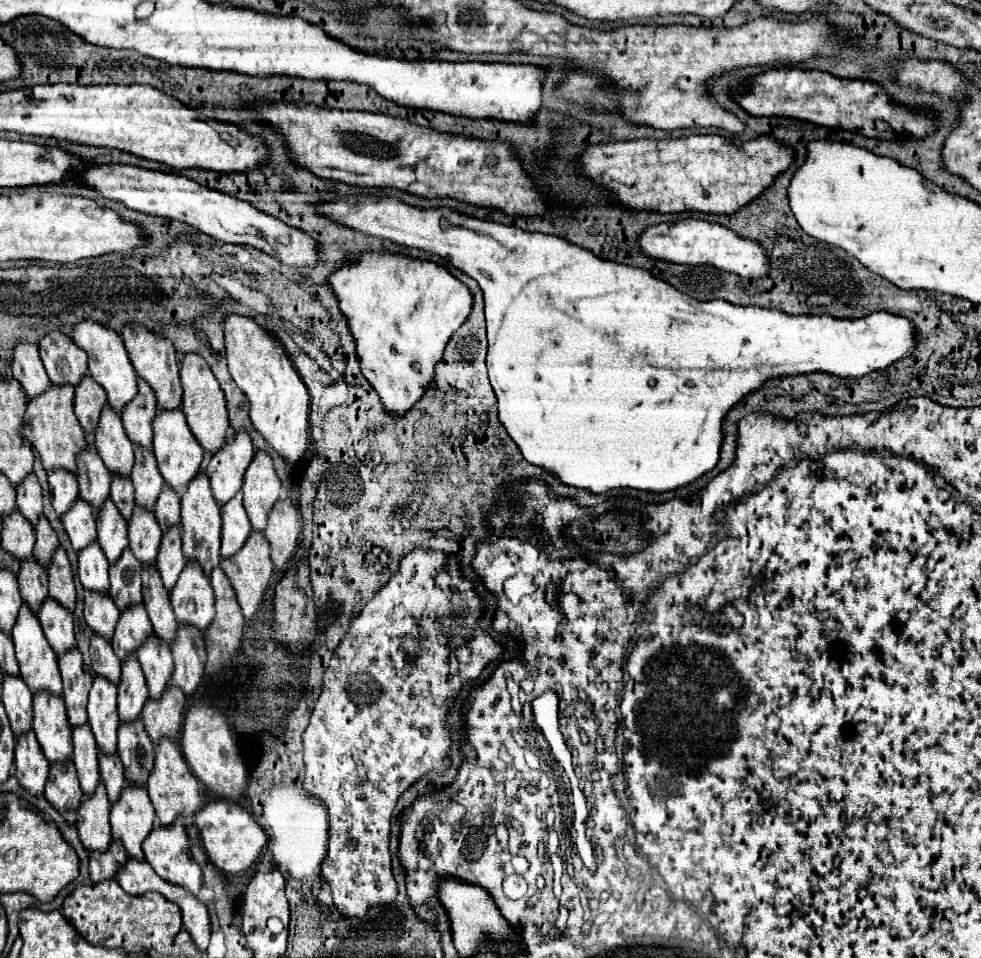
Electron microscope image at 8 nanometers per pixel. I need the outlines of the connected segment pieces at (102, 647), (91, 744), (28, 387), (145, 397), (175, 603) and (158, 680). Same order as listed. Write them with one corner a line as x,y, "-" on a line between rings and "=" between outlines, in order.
93,634
89,654
91,654
91,668
95,674
101,674
101,676
109,678
111,682
119,682
121,662
113,652
111,642
105,642
105,638
99,634
=
89,724
73,728
73,762
83,792
93,794
99,782
99,764
97,764
97,742
93,738
=
17,342
17,346
13,348
11,372
25,388
27,400
45,392
47,386
51,384
49,376
45,374
45,368
41,366
41,358
37,354
37,344
=
139,378
137,380
137,394
133,400
129,400
125,404
125,408
121,410
121,420
125,426
125,432
129,436
131,442
141,444
145,448
153,446
153,430
151,430
151,422
157,414
157,398
155,392
151,390
151,386
=
187,562
175,588
171,590
171,606
179,622
205,630
215,614
213,588
203,574
199,562
=
149,634
149,638
145,638
145,642
141,644
141,650
137,650
137,658
149,686
149,696
161,698
173,670
173,658
167,642
157,638
155,634

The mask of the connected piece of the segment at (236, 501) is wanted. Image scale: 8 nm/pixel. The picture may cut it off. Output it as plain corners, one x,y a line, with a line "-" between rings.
239,490
225,506
221,506
221,556
229,558
241,550
243,542
251,534
251,522
243,508
243,492

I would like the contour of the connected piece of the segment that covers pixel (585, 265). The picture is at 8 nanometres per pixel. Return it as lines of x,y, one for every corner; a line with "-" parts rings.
349,196
339,198
339,202
323,204
319,206
319,212
343,226
349,226
353,230
359,230
369,236
387,238
391,242
403,244
407,248
419,248
431,254
437,254
445,260
449,260
455,268
465,272
467,276
475,278
483,290
485,296
485,316
487,316
487,338
489,338
489,352
487,352
487,370
491,386
497,394
499,402
499,420
505,426
507,434
513,438
513,442
519,446
523,458
531,464
539,464
539,468
553,474
561,484
589,490
593,494
605,494
615,488
633,488
643,492
669,492
677,490
681,486
687,486
695,480
699,480
703,474
711,472
719,462
719,450
723,442
723,420
725,414
739,404
745,396
759,390
767,380
781,378
781,376
795,376
795,374
809,374
809,372
829,372
833,376
841,378
861,378
873,370
885,368
893,364
897,358
903,358
905,354
913,352
913,346
917,344
913,338
913,324
907,318
889,314
889,312
875,312
871,316
859,318
859,320
839,320
839,318
825,318
825,316
791,316
779,310
763,310
755,306
733,306
725,300
711,300
711,302
699,302
693,300
667,282
661,282
657,278
651,278
649,272
617,264
617,262
605,262
597,258
595,254
589,254
589,250
571,246
563,238
549,236
549,234
535,234
525,232
513,226
503,226
497,222
477,220
459,214
451,208
415,208
399,202
397,198
375,198
375,196

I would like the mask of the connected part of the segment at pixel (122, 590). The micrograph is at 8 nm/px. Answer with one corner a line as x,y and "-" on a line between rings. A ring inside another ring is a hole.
129,548
109,566
109,578
111,578
111,588
109,594
117,602
119,610
125,610
131,604
137,604
143,600
141,596
141,562
133,556

